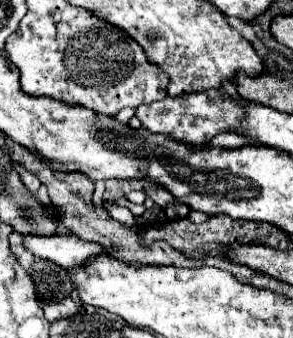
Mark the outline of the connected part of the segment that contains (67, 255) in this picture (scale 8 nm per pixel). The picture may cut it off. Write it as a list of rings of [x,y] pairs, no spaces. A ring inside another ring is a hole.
[[[75,234],[59,236],[25,236],[25,246],[39,258],[51,260],[63,268],[77,268],[89,258],[109,254],[109,248],[97,242],[87,242]]]

